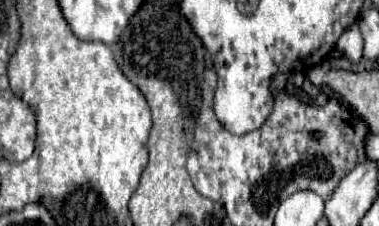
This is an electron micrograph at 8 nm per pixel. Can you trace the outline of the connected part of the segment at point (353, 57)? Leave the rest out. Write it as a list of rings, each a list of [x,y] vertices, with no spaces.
[[[351,24],[343,36],[339,38],[337,42],[337,48],[351,60],[351,62],[359,62],[361,56],[363,56],[363,38],[361,38],[361,32],[355,24]]]

